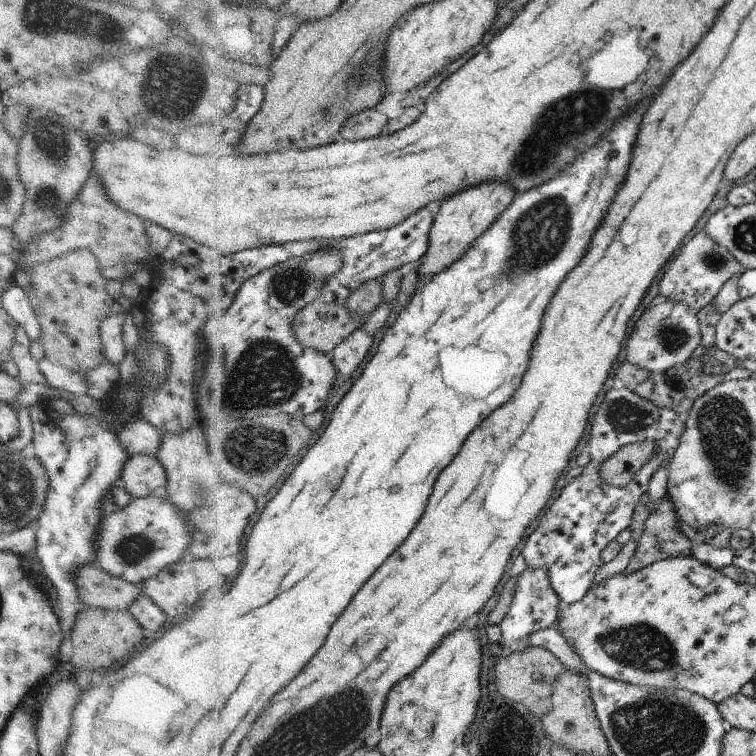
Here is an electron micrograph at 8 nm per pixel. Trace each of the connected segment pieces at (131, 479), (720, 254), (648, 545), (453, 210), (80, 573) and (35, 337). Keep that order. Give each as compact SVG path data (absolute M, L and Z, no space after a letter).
M134 455L129 457L122 470L121 482L134 499L147 497L160 486L166 486L166 472L154 456Z
M701 231L681 246L676 258L664 267L664 276L658 284L658 294L672 302L686 304L693 312L697 312L714 301L720 289L743 270L743 265L731 251L720 246L711 235Z
M668 496L658 502L656 510L644 526L638 540L638 548L628 563L626 574L636 572L653 562L674 556L691 556L693 542L682 536L678 530L677 512Z
M484 182L480 186L474 186L472 190L464 190L464 194L456 194L456 198L450 198L440 208L440 218L435 218L435 225L431 232L431 245L428 250L428 258L424 256L419 268L419 280L426 276L436 276L444 272L448 266L460 260L460 256L466 252L466 248L496 220L498 214L506 210L506 206L514 198L514 188L504 182Z
M92 563L74 572L74 582L80 600L92 609L126 611L142 592L141 586L110 576Z
M14 284L4 289L2 306L9 316L26 332L31 342L38 342L42 336L40 320L33 312L28 295L22 288Z

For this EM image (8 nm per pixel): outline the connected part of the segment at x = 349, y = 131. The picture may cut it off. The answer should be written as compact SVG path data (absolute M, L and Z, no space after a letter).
M364 110L364 112L355 113L348 120L341 134L345 140L354 142L376 138L384 134L389 120L390 118L380 110Z

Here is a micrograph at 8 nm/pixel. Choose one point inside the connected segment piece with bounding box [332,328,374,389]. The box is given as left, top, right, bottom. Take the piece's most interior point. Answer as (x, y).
(348, 356)

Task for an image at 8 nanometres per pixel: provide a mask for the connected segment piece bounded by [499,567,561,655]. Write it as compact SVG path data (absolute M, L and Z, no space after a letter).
M526 568L518 576L518 586L516 594L512 600L508 614L499 623L502 633L502 642L505 644L503 653L514 654L526 650L526 646L520 646L530 634L536 634L538 630L546 630L554 626L559 618L560 599L555 590L552 590L551 583L548 582L547 570L534 570Z

